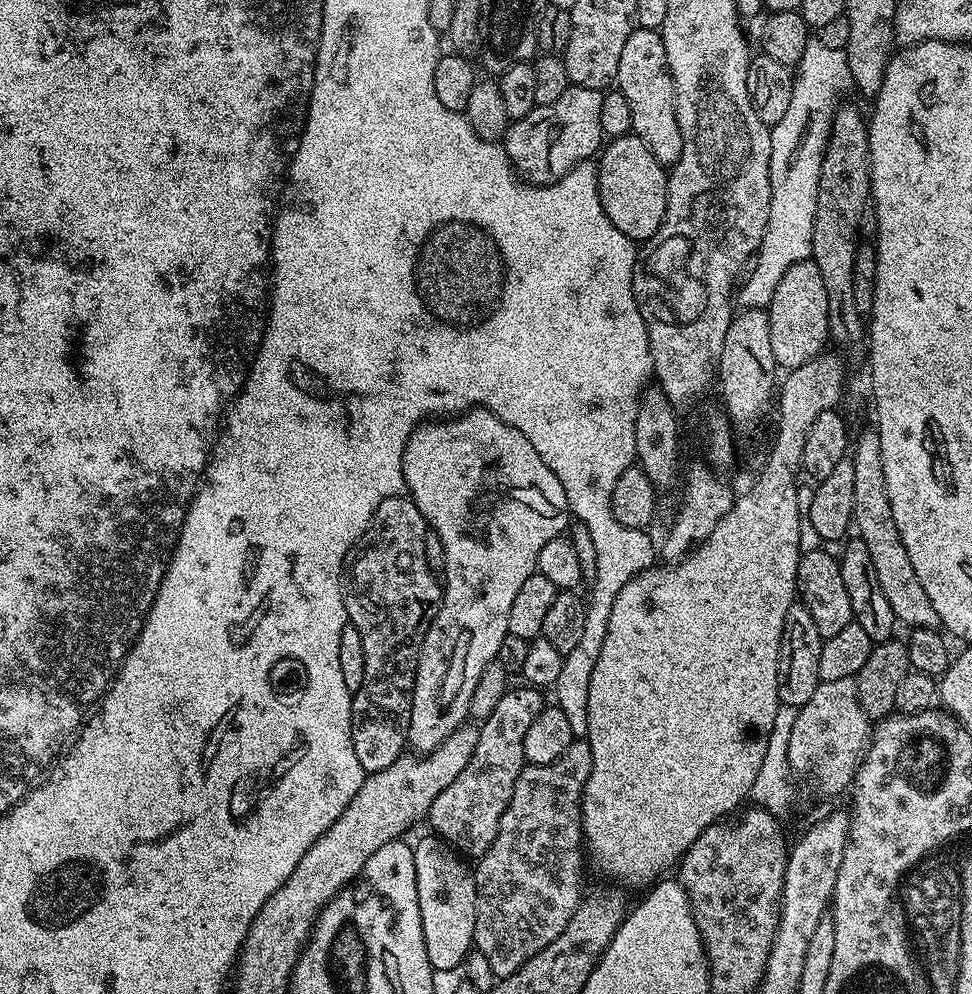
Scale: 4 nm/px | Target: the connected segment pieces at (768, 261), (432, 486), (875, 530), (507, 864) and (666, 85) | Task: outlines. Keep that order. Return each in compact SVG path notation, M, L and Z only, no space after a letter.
M819 38L809 39L794 69L790 106L770 128L770 218L766 218L756 269L744 289L738 292L744 308L767 306L774 298L774 290L778 290L778 282L782 282L782 274L794 262L802 262L812 255L818 174L822 170L832 119L842 100L840 95L851 93L853 88L847 51L826 46Z
M469 408L451 418L421 423L406 442L402 470L407 495L428 521L429 529L438 534L445 551L444 598L418 654L408 727L407 747L431 750L446 742L446 738L469 719L474 686L478 686L482 670L501 655L504 640L509 639L510 605L522 582L536 571L542 546L569 531L570 509L562 482L554 470L542 462L542 454L534 450L530 438L502 422L489 408Z
M869 430L857 440L855 437L850 459L854 466L854 528L860 531L858 539L866 542L866 550L870 550L874 574L878 574L878 586L882 586L890 610L894 610L897 621L901 625L908 624L909 629L936 628L940 624L938 614L934 606L930 606L930 598L926 598L926 590L922 590L922 582L918 582L918 574L914 574L910 554L906 554L906 546L902 546L902 534L898 534L898 526L894 526L890 494L886 494L886 474L882 474L880 433Z
M574 738L554 762L525 763L490 850L475 861L474 948L486 954L498 978L514 974L538 950L550 946L580 905L584 860L586 864L580 799L591 769L590 746L584 738Z
M637 27L626 38L626 46L622 46L622 59L618 61L618 74L615 87L626 94L626 102L634 122L632 132L658 158L658 162L671 166L682 158L682 130L678 126L676 113L676 91L672 75L666 62L666 46L659 31L654 28Z

